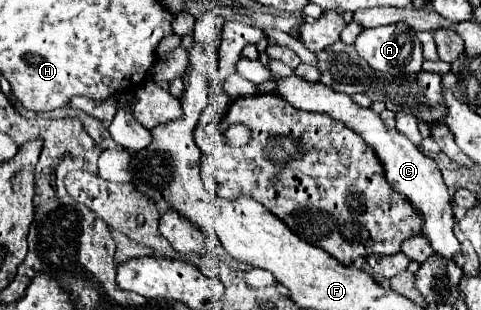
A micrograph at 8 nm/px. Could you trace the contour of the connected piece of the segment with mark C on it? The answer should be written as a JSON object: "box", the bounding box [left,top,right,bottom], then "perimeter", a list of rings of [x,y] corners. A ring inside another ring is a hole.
{"box":[236,57,460,259],"perimeter":[[[240,57],[238,63],[236,63],[236,73],[242,75],[244,79],[260,85],[260,83],[276,83],[276,89],[274,93],[280,95],[282,99],[286,99],[290,105],[294,105],[296,109],[302,109],[302,111],[312,111],[312,113],[324,113],[328,117],[334,117],[338,121],[342,121],[344,125],[348,125],[350,129],[354,129],[376,153],[376,157],[382,161],[382,167],[384,167],[384,175],[386,175],[386,181],[390,183],[390,187],[396,191],[396,193],[402,193],[406,195],[412,205],[424,213],[424,227],[422,227],[422,233],[432,249],[440,255],[440,257],[446,257],[446,259],[452,259],[458,251],[460,251],[460,243],[454,235],[454,213],[452,213],[452,199],[448,195],[448,187],[442,179],[442,173],[436,165],[434,159],[426,157],[408,137],[404,137],[396,127],[390,129],[384,125],[384,121],[380,119],[380,115],[376,115],[372,109],[366,109],[366,107],[360,107],[352,101],[350,95],[346,93],[334,93],[334,89],[328,89],[326,85],[322,83],[312,83],[312,81],[306,81],[298,75],[288,75],[288,77],[276,77],[260,59],[246,59],[246,57]]]}

